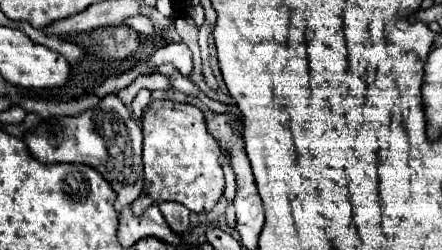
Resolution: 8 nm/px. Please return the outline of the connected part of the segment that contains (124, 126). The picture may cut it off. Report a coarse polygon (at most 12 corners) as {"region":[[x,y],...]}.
{"region":[[114,94],[42,120],[40,162],[96,168],[130,206],[142,192],[140,124]]}

